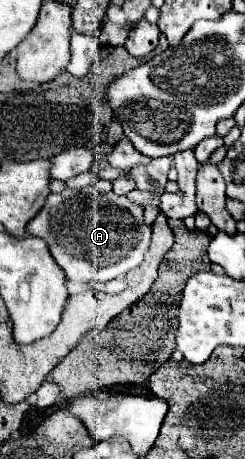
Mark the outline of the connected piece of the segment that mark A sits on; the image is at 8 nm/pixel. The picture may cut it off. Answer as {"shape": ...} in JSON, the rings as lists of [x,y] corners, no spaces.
{"shape":[[[95,187],[85,189],[63,189],[57,195],[49,195],[43,209],[35,215],[35,219],[27,225],[27,233],[33,237],[41,237],[57,265],[65,271],[69,281],[79,283],[95,283],[95,281],[109,281],[115,277],[123,277],[127,271],[137,267],[149,249],[151,227],[143,221],[143,207],[131,203],[127,197],[119,197],[113,191],[97,193]]]}

